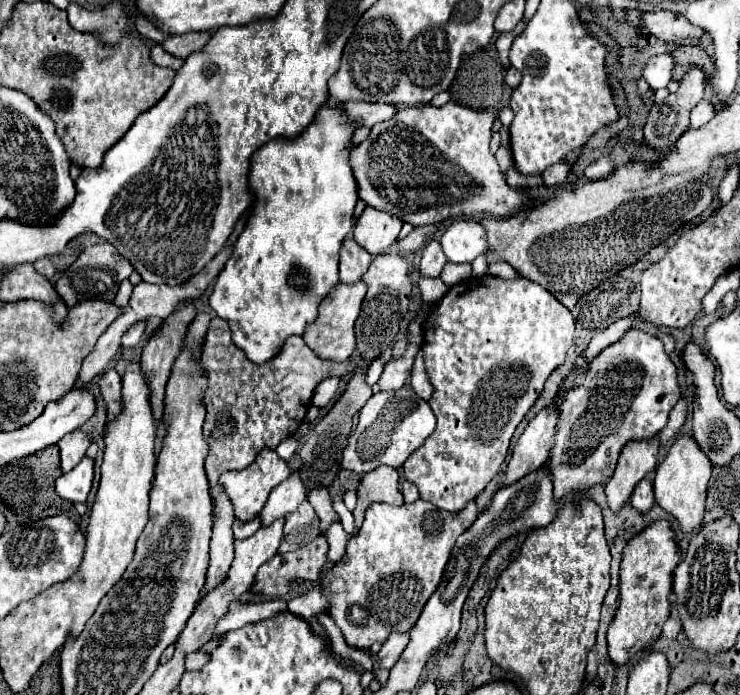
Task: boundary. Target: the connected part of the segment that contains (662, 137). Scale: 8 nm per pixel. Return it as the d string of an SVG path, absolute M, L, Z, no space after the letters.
M692 66L680 80L680 88L662 104L652 104L644 126L644 140L652 148L674 146L688 130L690 110L704 96L704 70Z

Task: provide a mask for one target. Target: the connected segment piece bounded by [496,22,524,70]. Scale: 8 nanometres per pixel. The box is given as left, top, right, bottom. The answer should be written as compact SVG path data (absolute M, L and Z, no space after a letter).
M520 22L512 32L506 32L506 34L502 34L500 38L498 38L498 42L496 42L496 48L498 48L498 54L500 54L500 62L502 62L502 66L508 70L510 68L510 58L508 58L508 50L510 50L510 46L512 46L512 40L514 40L514 36L516 34L520 34L522 32L522 28L524 28L524 24Z

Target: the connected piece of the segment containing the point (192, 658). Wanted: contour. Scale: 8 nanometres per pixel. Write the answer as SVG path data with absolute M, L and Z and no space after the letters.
M195 651L185 657L185 669L187 671L199 670L210 660L210 654Z

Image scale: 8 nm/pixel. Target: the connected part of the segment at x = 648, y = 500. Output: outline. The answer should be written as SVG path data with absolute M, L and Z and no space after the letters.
M644 478L644 480L638 484L638 488L634 490L630 502L632 502L632 506L634 506L640 514L648 512L648 510L654 506L654 492L652 492L652 480L650 480L650 478Z

